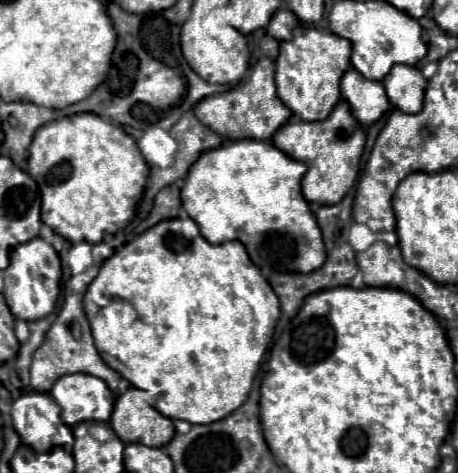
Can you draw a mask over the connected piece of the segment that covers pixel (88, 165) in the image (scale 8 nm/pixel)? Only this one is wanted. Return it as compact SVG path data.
M90 112L76 113L76 115L70 115L70 117L64 117L64 119L56 119L52 123L46 123L42 125L36 133L34 133L34 141L30 145L30 157L28 157L28 175L38 183L38 189L42 193L42 221L52 227L58 235L62 235L64 239L68 239L70 243L80 243L80 241L86 241L86 243L100 243L102 237L106 233L116 233L118 229L126 227L126 223L134 217L134 209L136 209L136 203L144 191L144 185L146 185L146 179L148 179L148 163L142 159L140 151L138 151L138 145L136 141L116 123L110 123L106 119L102 119L100 115L94 115Z

